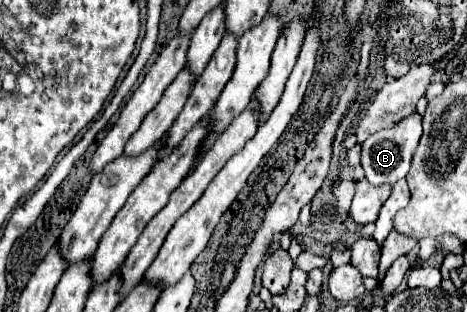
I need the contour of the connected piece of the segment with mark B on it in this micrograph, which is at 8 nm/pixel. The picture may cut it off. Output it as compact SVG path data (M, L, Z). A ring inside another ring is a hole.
M418 112L410 114L408 118L404 118L402 122L398 122L396 126L392 128L386 128L386 130L380 130L376 134L372 134L364 144L362 144L362 168L366 172L366 180L372 184L372 186L382 186L382 184L394 184L398 180L402 180L408 170L410 170L410 162L412 162L412 156L418 148L418 140L422 136L422 118Z

